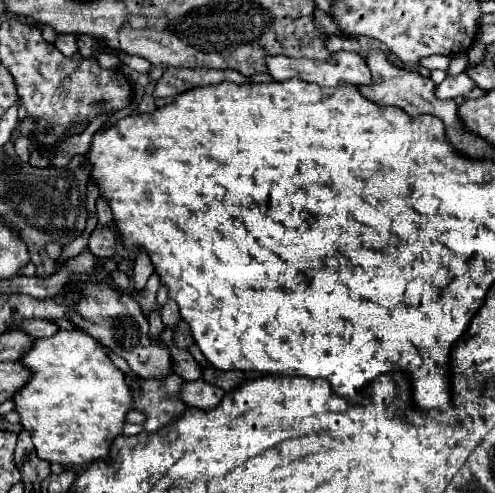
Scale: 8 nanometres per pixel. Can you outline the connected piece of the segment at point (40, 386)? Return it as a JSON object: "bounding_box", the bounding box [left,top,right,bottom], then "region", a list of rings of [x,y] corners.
{"bounding_box":[14,331,132,467],"region":[[[58,331],[34,343],[36,345],[22,357],[22,363],[34,377],[14,395],[14,403],[22,427],[32,435],[38,457],[48,463],[60,463],[62,467],[82,467],[106,459],[112,441],[122,435],[126,415],[132,411],[132,393],[128,393],[128,385],[124,385],[124,373],[102,351],[102,345],[84,331]]]}

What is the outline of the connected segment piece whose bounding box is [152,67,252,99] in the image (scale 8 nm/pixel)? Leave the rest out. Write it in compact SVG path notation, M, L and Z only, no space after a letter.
M166 67L164 75L154 87L154 99L166 99L166 97L178 97L180 93L194 89L194 87L208 87L208 85L220 85L224 81L230 83L252 83L248 77L236 71L210 71L210 69L176 69Z

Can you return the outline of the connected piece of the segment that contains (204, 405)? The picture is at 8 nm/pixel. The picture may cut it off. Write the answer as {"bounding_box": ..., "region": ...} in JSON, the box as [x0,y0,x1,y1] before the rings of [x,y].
{"bounding_box":[180,379,226,411],"region":[[[198,379],[198,381],[186,381],[182,385],[180,395],[188,407],[208,411],[208,409],[214,409],[216,405],[220,405],[220,401],[224,399],[226,393],[220,387],[210,385],[204,379]]]}

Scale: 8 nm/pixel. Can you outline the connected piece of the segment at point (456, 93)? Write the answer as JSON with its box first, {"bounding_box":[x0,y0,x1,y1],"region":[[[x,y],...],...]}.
{"bounding_box":[436,73,476,99],"region":[[[460,73],[456,77],[446,77],[438,87],[436,87],[436,97],[440,99],[456,99],[456,97],[464,97],[466,93],[470,93],[476,87],[476,83],[466,75]]]}

